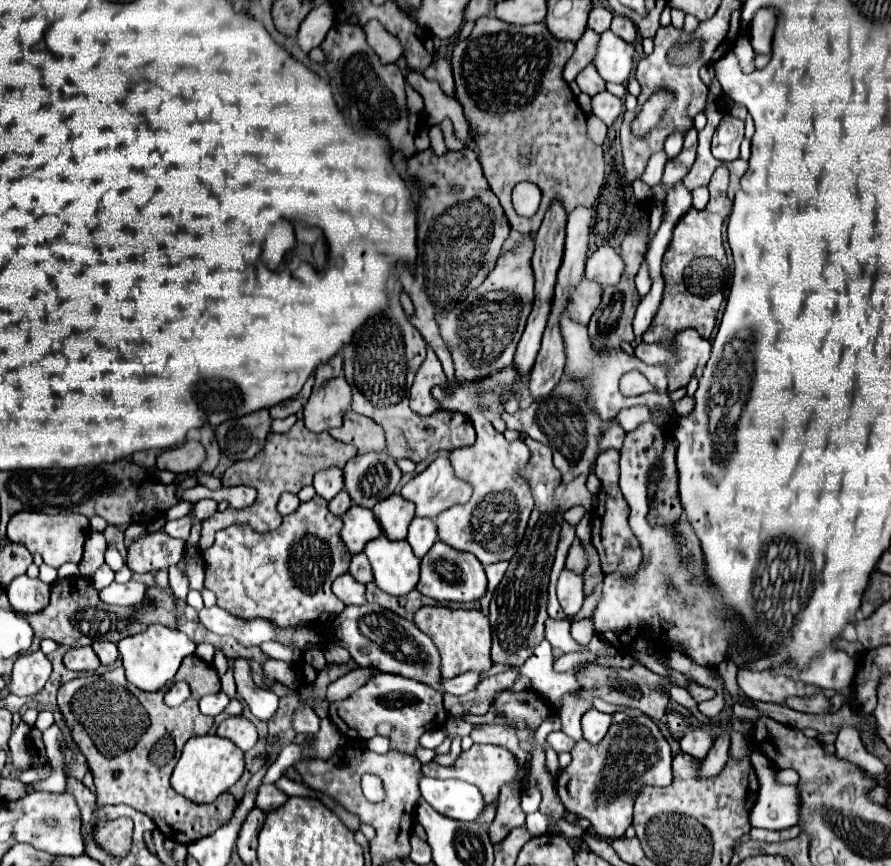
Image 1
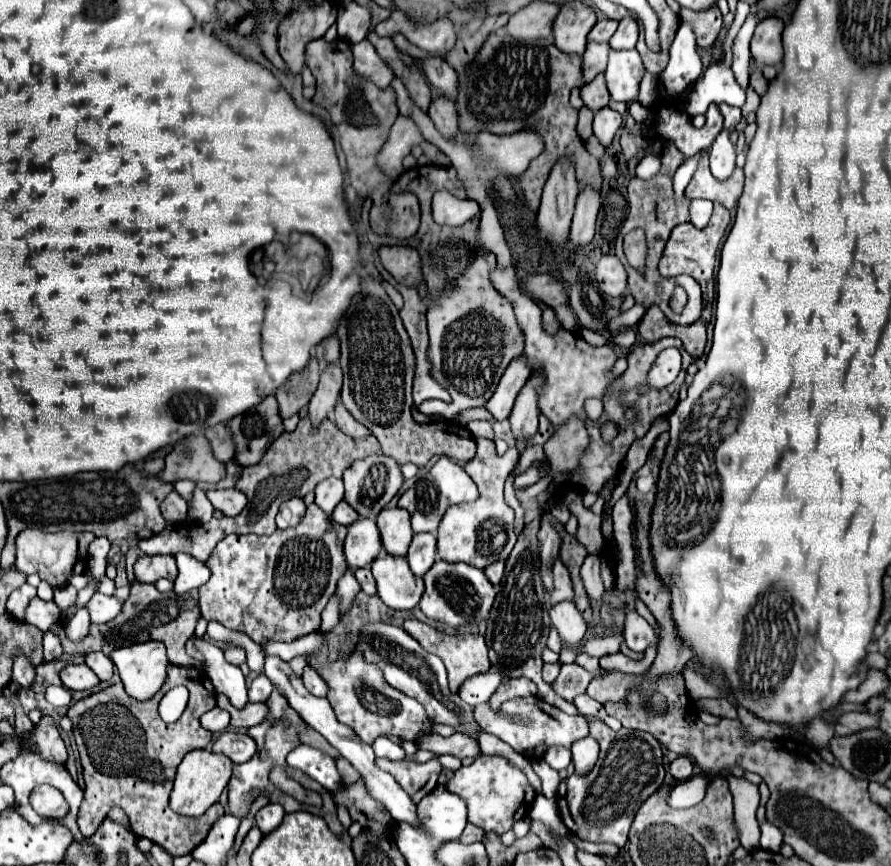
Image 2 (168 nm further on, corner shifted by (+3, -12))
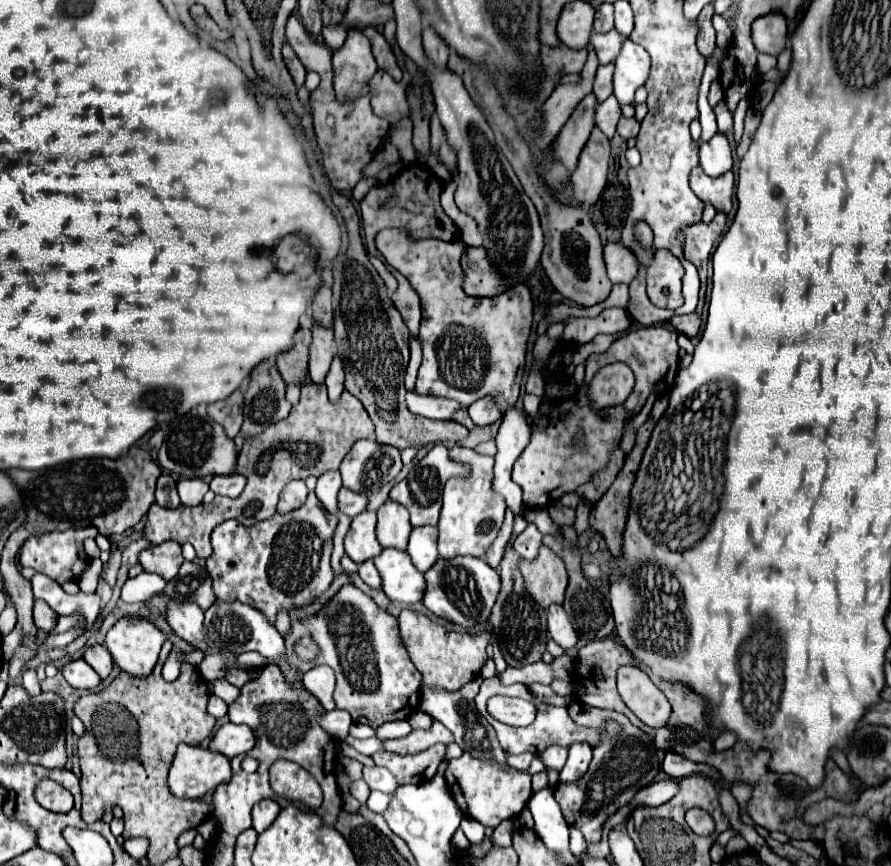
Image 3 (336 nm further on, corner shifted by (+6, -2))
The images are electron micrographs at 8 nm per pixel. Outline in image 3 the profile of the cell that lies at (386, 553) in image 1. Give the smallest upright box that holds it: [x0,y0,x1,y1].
[374,549,426,603]

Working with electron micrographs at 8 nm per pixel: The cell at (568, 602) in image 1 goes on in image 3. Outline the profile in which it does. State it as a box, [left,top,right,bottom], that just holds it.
[548,605,578,651]

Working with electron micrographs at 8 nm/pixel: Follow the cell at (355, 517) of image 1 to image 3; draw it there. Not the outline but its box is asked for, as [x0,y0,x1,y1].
[344,511,382,565]

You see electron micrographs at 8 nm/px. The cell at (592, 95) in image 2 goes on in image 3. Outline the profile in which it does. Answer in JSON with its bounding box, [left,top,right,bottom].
[594,63,614,101]

